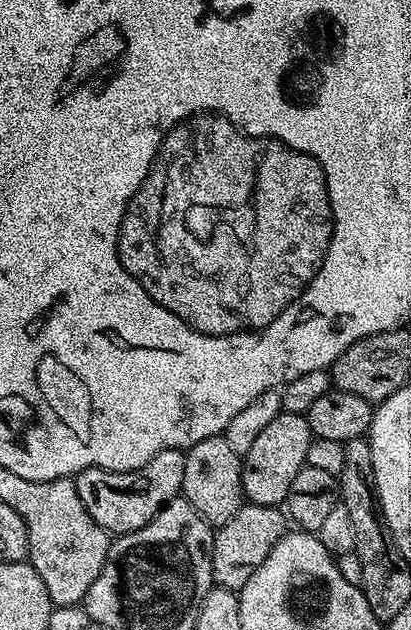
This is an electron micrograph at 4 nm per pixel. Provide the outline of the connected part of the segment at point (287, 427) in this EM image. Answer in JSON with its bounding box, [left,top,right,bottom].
[242,414,312,507]

